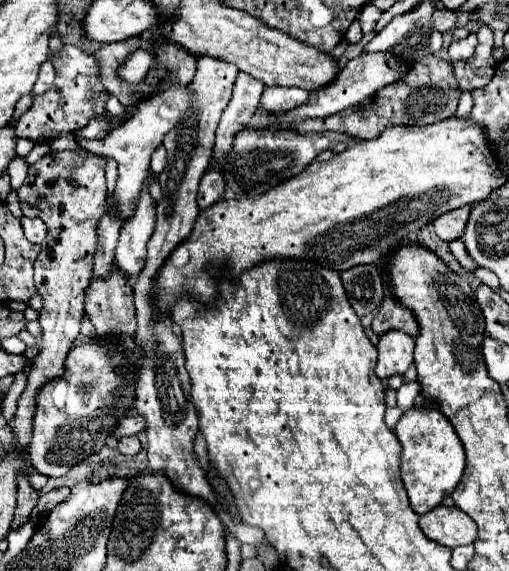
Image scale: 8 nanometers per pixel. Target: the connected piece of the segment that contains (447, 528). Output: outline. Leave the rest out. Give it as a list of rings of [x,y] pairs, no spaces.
[[[437,506],[431,512],[423,514],[419,520],[423,534],[447,548],[457,548],[465,544],[473,544],[477,538],[475,522],[457,506]]]

